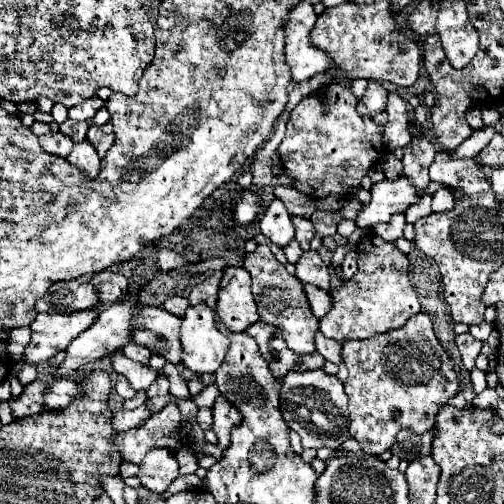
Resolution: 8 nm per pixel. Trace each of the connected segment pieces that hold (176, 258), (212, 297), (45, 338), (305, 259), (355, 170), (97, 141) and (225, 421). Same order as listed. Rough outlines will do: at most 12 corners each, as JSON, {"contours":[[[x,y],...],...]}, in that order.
{"contours":[[[169,248],[159,250],[157,266],[173,270],[183,264],[183,256]],[[223,272],[195,284],[189,294],[189,304],[205,302],[215,308]],[[97,312],[37,314],[23,362],[65,350]],[[315,250],[303,252],[295,276],[329,290],[329,272]],[[343,84],[305,96],[279,158],[295,188],[347,196],[385,148]],[[110,122],[91,124],[87,140],[99,158],[107,154],[114,139]],[[217,396],[213,406],[213,432],[223,454],[231,430],[243,422],[241,412]]]}

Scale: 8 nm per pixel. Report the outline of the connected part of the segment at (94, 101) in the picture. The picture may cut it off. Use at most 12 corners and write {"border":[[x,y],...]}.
{"border":[[97,96],[69,108],[69,118],[91,120],[105,102]]}

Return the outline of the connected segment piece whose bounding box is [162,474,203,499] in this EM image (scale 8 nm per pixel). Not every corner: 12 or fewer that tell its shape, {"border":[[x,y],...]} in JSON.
{"border":[[195,474],[177,477],[162,494],[163,499],[203,487]]}

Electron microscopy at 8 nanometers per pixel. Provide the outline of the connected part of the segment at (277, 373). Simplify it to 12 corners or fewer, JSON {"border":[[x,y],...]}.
{"border":[[251,324],[245,334],[259,344],[277,380],[289,370],[323,368],[315,352],[301,358],[291,352],[273,326]]}

